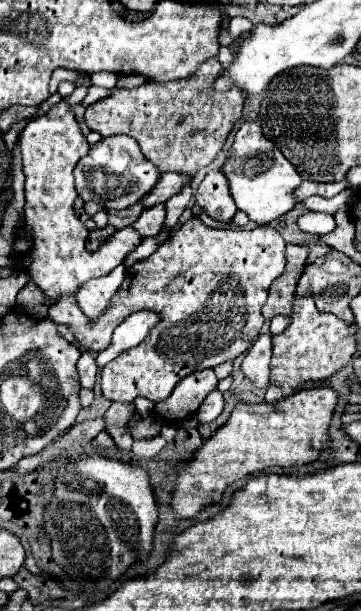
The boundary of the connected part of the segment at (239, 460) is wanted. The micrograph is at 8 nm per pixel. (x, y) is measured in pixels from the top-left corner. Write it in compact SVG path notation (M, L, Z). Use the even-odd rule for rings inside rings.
M317 386L281 398L277 404L237 404L229 422L197 450L193 460L179 466L177 490L171 502L175 516L193 518L205 506L221 502L223 492L249 474L273 466L289 468L315 462L319 454L331 446L327 432L337 400L339 394L335 390Z

